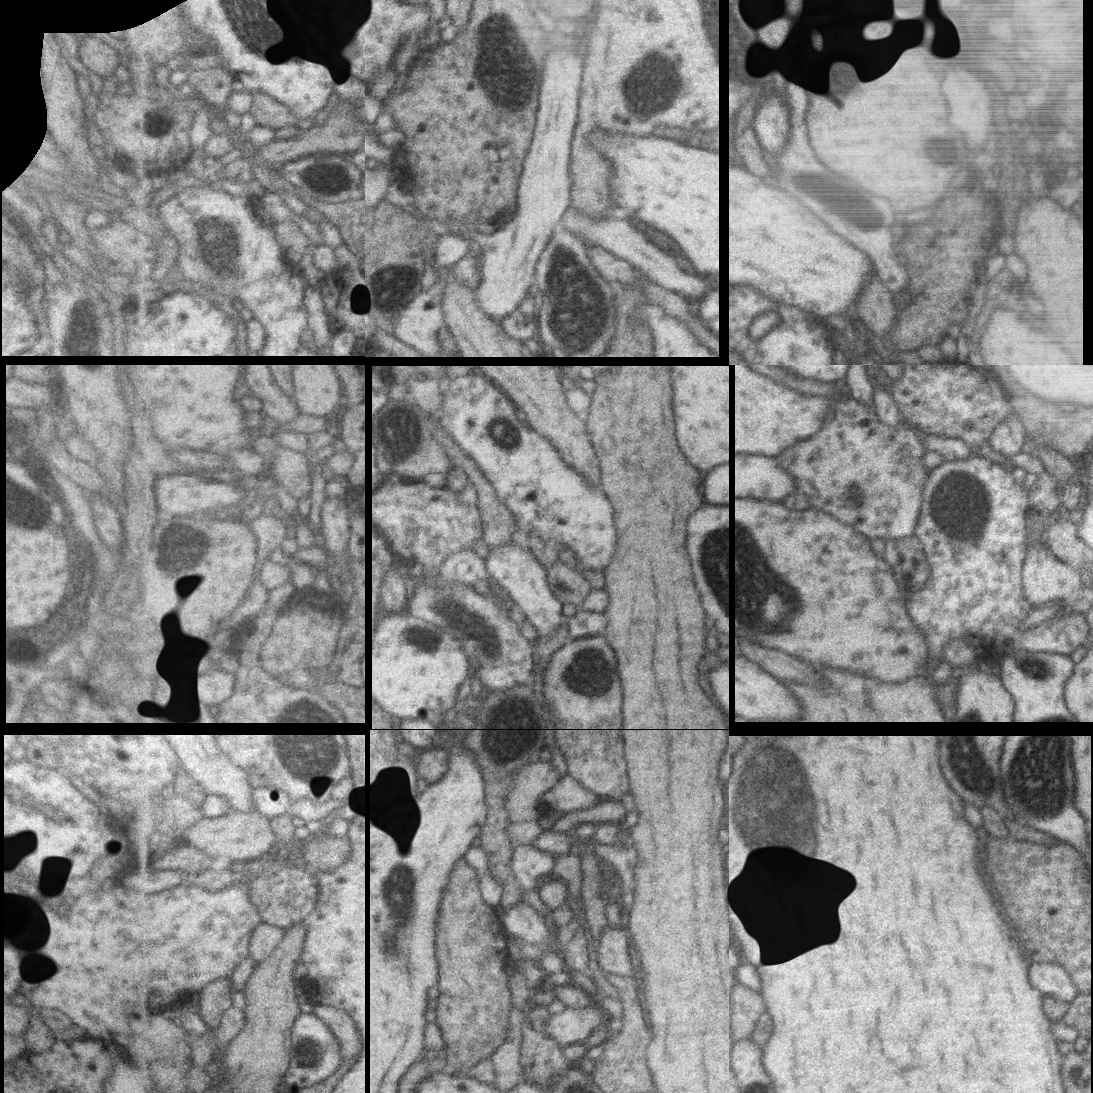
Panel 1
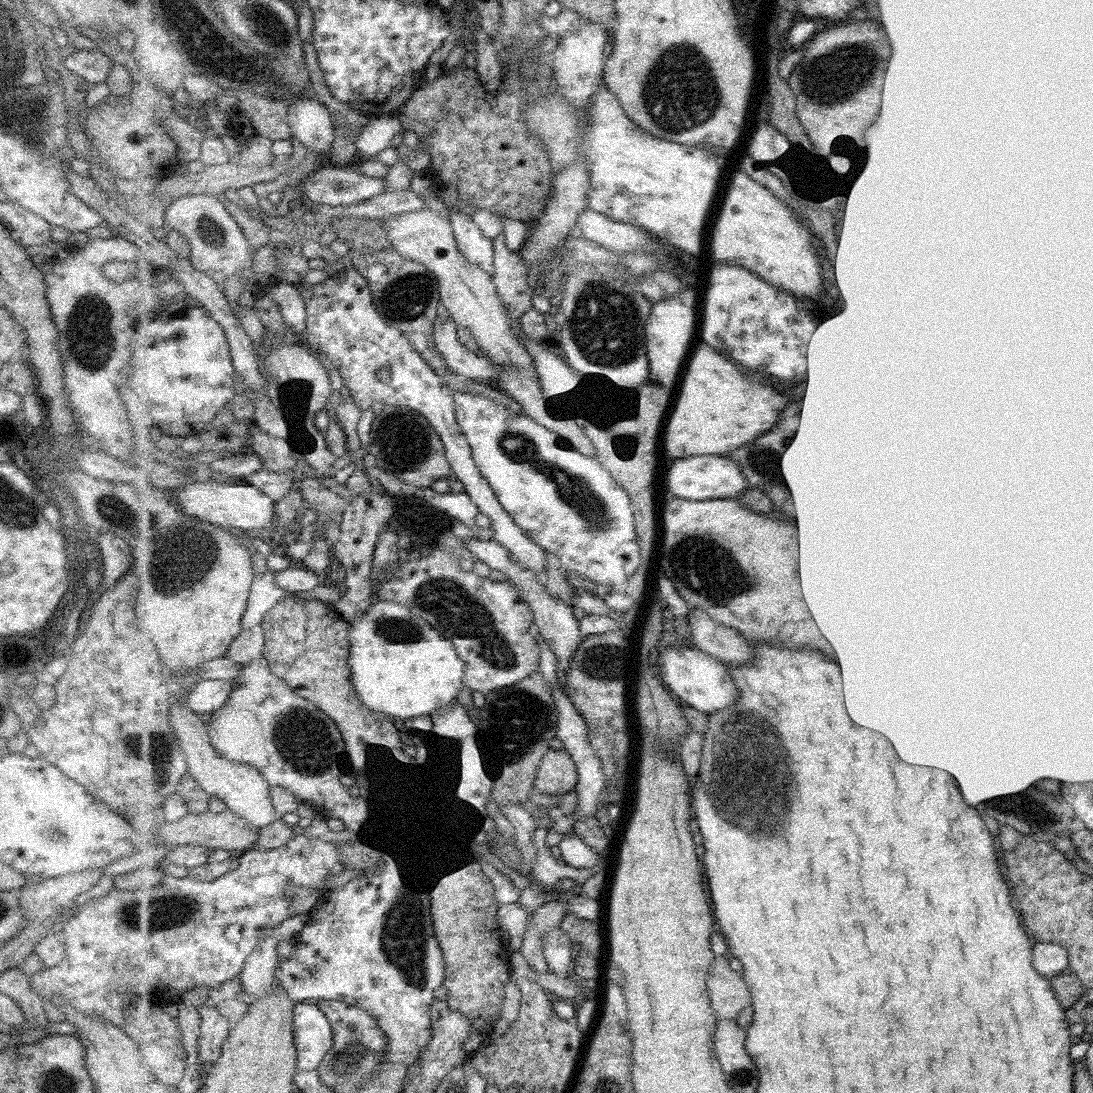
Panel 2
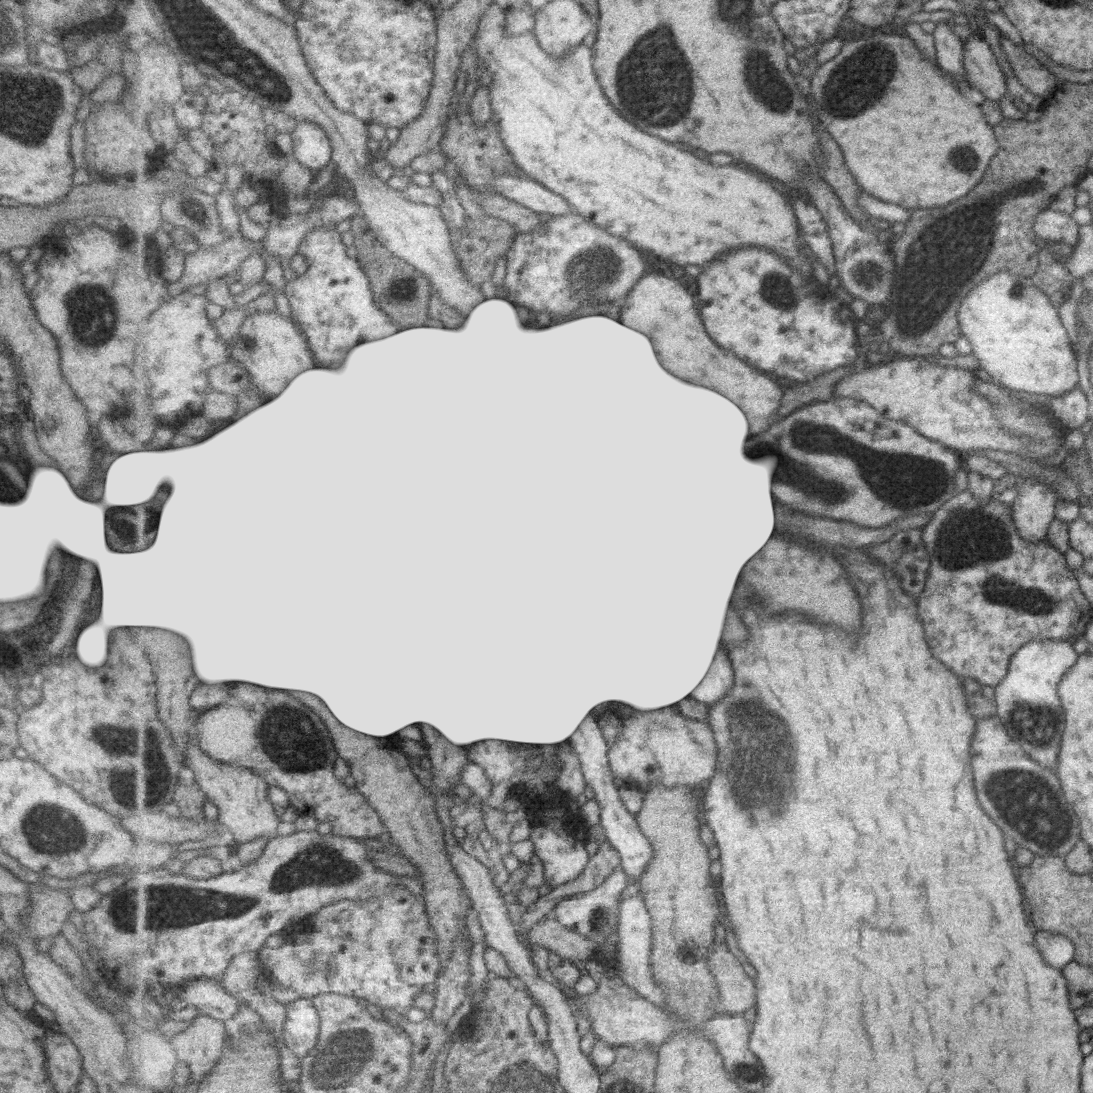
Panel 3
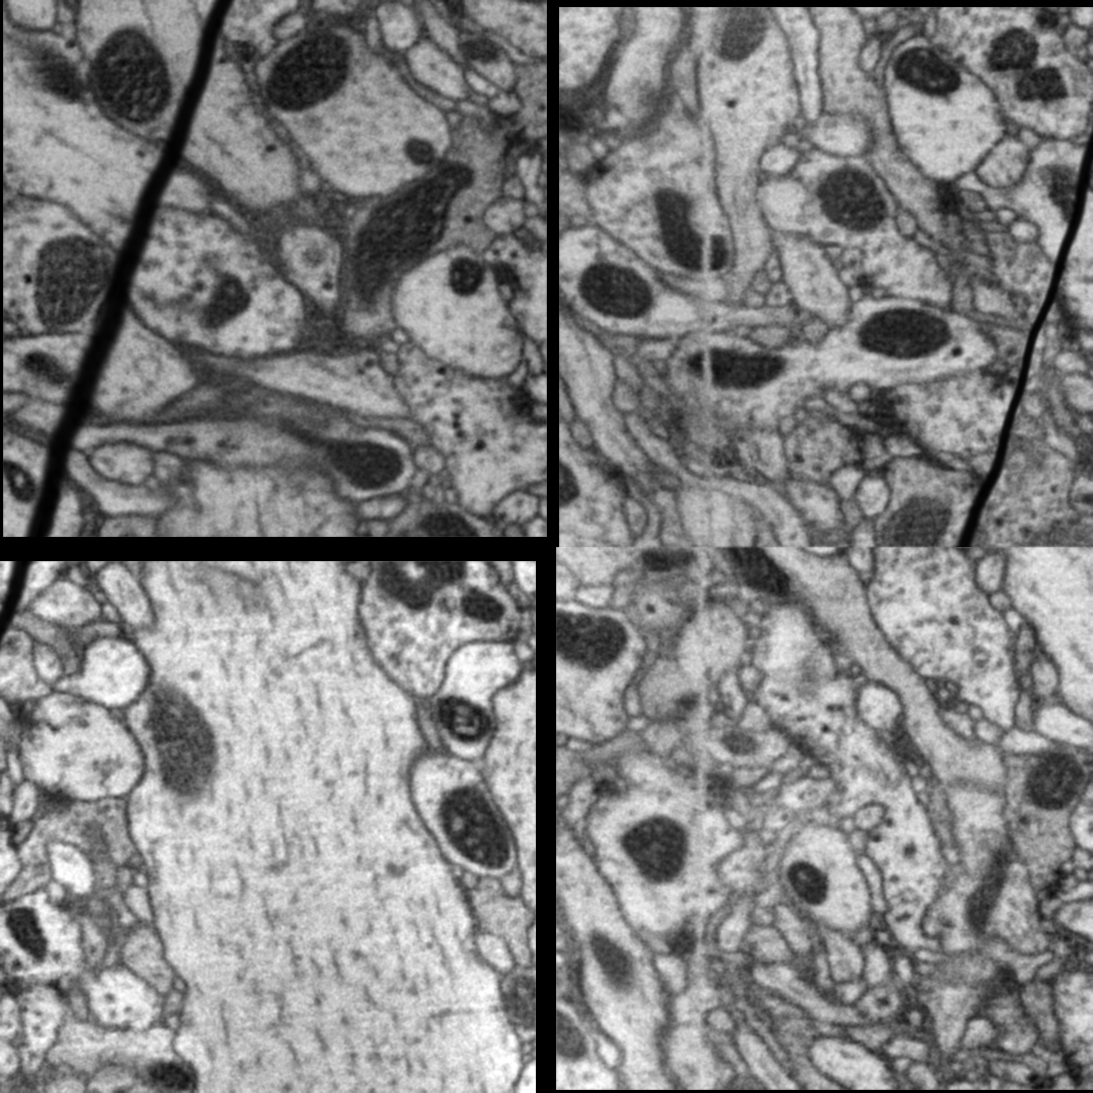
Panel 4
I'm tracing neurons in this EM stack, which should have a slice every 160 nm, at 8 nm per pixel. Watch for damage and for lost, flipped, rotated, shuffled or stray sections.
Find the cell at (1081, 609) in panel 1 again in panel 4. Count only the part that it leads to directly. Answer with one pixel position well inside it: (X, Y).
(482, 427)

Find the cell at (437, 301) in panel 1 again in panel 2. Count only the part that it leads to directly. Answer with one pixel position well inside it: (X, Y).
(469, 364)

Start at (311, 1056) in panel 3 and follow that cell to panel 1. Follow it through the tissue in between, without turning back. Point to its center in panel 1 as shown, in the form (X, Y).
(345, 1026)

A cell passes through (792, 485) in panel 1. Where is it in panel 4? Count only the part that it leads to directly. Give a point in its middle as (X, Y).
(130, 463)

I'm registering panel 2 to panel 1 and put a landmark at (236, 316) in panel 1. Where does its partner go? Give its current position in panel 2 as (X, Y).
(238, 326)

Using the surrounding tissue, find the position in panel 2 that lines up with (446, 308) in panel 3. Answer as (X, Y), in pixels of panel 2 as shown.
(453, 309)

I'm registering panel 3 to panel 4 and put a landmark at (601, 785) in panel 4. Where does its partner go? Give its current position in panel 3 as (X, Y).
(41, 241)

